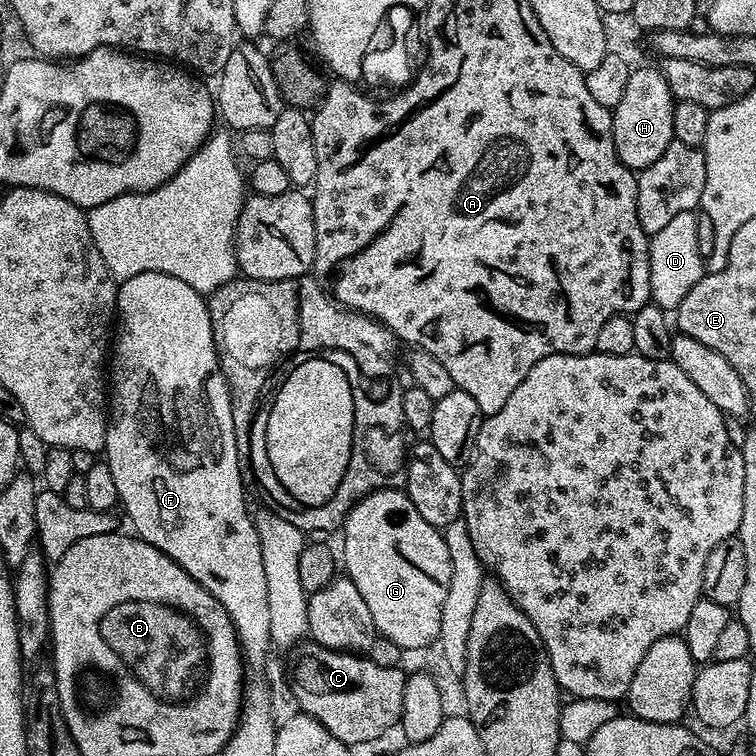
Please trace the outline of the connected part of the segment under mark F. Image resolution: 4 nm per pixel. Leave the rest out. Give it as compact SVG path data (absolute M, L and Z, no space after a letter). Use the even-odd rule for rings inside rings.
M143 272L134 274L134 278L125 280L119 285L116 293L116 315L118 331L115 333L114 347L110 352L110 411L102 456L110 466L110 474L114 474L114 482L118 485L119 507L124 508L129 522L132 523L131 531L135 535L150 546L162 550L162 554L166 554L178 566L182 566L182 570L186 570L186 574L190 574L194 582L198 582L206 590L210 590L210 594L214 594L214 598L224 607L226 614L230 614L230 622L236 631L247 667L260 668L268 656L268 651L273 651L274 648L270 638L270 597L266 595L266 569L262 567L262 546L258 546L256 521L250 508L248 512L247 506L244 505L244 476L240 473L242 459L234 442L234 418L230 414L228 383L224 381L224 375L220 372L220 359L214 346L208 301L194 290L194 286L186 286L182 278L174 278L161 272Z

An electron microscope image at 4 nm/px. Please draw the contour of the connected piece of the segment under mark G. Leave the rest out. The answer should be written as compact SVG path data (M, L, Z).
M383 488L377 492L372 492L368 496L361 498L357 504L348 511L348 517L343 522L342 533L344 532L344 560L342 556L342 568L348 579L354 582L354 586L358 586L358 594L362 594L362 598L366 601L366 607L370 610L370 618L374 618L374 626L377 633L397 643L402 649L412 647L426 647L435 645L439 638L439 627L442 621L442 604L446 599L447 580L451 578L451 562L450 553L447 550L444 541L444 533L441 529L430 526L430 522L426 522L426 518L422 518L422 514L418 514L418 510L414 506L414 502L410 502L407 491L400 488Z

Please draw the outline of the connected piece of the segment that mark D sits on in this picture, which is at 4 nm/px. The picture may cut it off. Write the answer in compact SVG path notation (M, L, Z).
M695 211L677 214L662 230L651 233L648 253L650 254L650 286L652 300L658 307L674 310L690 294L690 290L706 275L706 257L698 250L698 222Z

